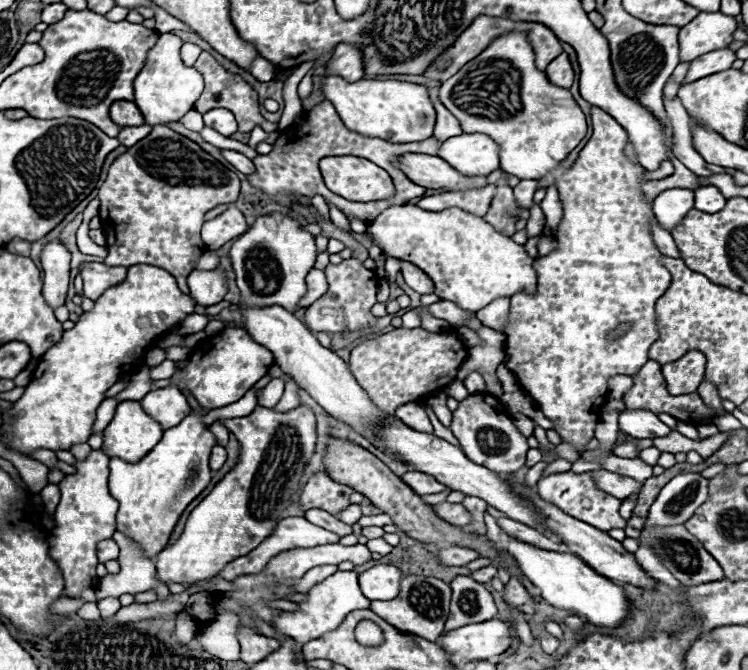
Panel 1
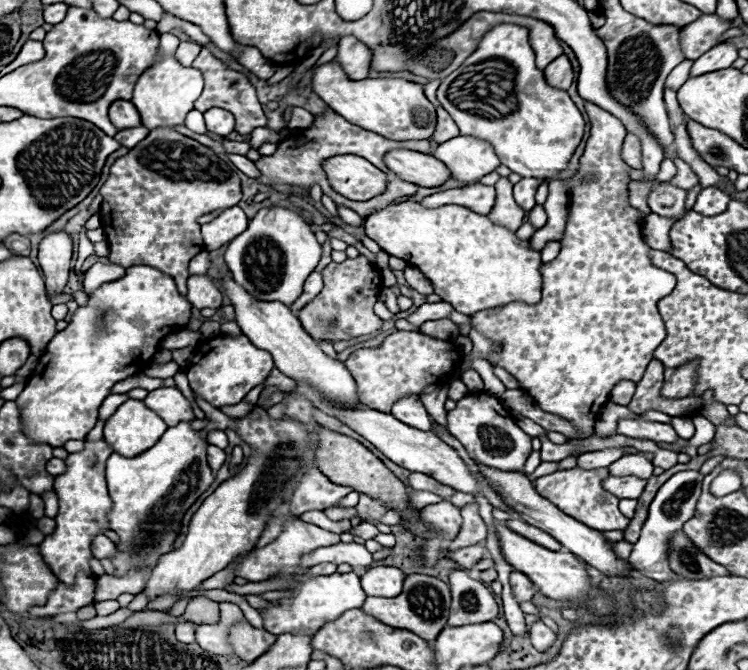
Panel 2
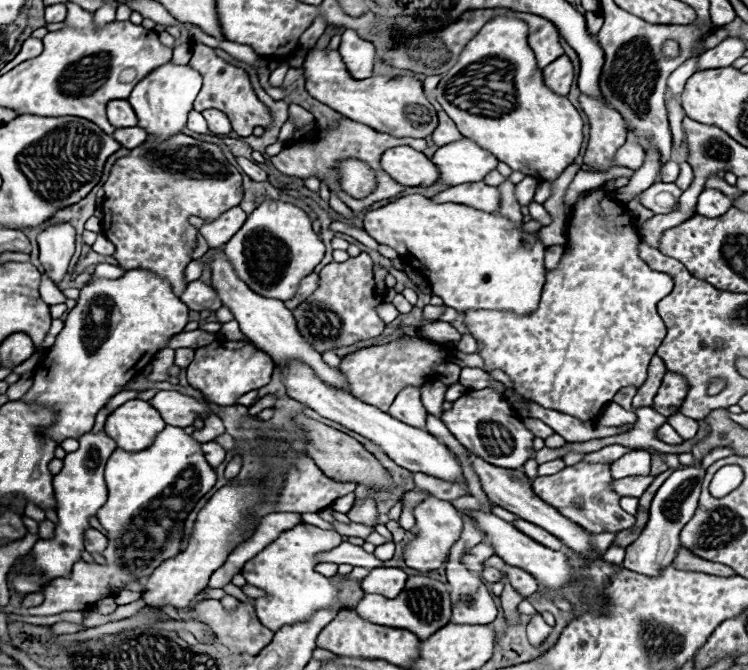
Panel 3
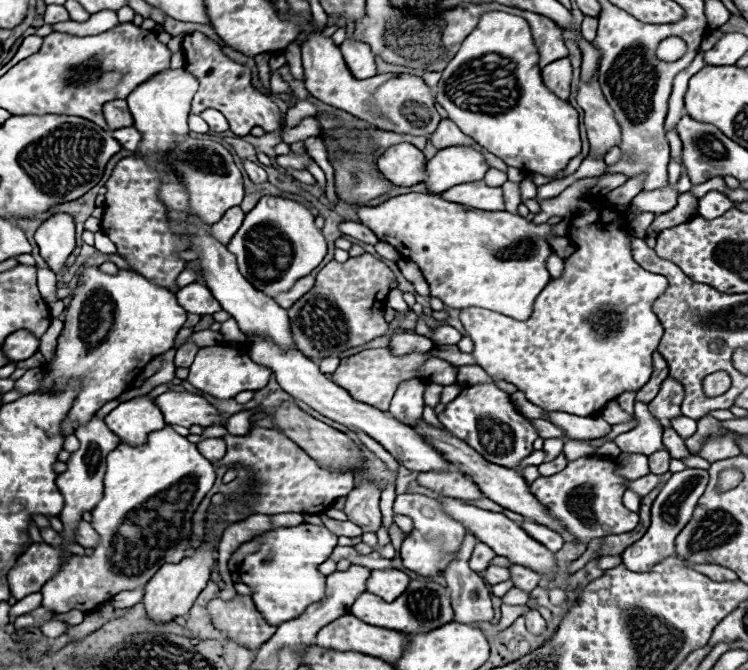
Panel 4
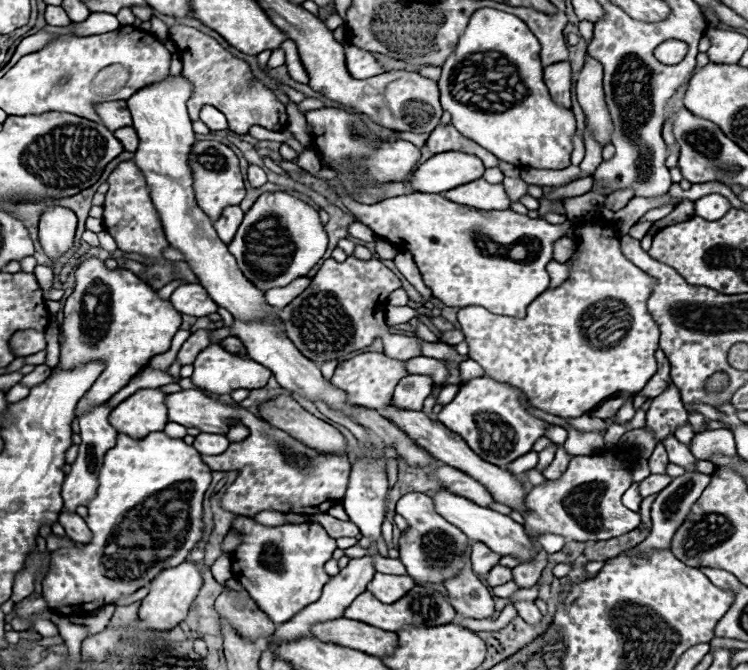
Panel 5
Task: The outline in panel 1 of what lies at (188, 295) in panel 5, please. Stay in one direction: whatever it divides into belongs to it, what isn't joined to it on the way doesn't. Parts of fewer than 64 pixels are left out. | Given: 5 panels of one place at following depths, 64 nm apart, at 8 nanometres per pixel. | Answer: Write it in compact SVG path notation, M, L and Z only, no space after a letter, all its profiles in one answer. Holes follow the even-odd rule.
M192 270L188 286L190 296L202 306L214 306L228 294L228 278L222 270Z

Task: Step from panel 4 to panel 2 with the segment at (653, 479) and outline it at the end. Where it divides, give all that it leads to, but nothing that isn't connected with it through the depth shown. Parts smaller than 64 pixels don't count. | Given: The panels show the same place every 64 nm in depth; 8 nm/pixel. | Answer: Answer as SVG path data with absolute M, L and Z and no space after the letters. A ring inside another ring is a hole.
M608 476L608 478L604 478L602 486L604 486L604 490L608 490L610 494L614 494L618 498L638 498L646 486L646 480L642 480L642 478L626 480L626 478L618 478L618 476Z

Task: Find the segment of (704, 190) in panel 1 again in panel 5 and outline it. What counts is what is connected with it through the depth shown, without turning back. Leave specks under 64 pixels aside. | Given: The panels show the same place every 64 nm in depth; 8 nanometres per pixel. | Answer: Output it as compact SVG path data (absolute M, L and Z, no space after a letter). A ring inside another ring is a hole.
M706 194L698 198L694 204L696 204L696 214L702 216L704 220L718 220L732 208L732 204L722 194Z

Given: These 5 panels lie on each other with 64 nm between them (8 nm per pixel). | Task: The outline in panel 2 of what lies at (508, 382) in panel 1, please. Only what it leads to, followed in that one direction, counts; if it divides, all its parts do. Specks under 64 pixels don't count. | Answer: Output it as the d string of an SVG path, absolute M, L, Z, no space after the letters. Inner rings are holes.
M494 367L493 372L500 380L502 380L502 382L504 382L504 386L506 386L508 390L516 390L516 388L518 388L518 382L516 382L516 378L514 378L503 368Z

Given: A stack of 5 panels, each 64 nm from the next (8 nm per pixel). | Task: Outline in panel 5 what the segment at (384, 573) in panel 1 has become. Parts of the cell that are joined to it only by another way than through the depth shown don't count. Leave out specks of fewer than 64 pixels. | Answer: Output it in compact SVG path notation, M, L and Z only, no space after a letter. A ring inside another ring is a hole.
M376 572L372 582L368 584L368 592L372 592L384 604L392 604L398 598L402 598L412 586L414 586L414 580L408 578L406 574L404 576L396 576L396 574Z

